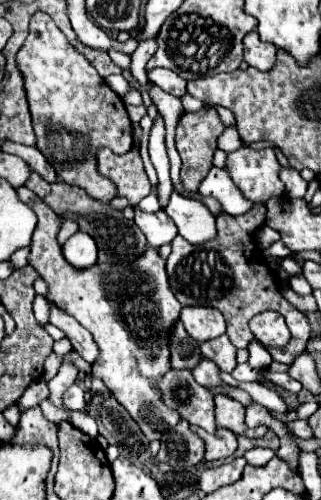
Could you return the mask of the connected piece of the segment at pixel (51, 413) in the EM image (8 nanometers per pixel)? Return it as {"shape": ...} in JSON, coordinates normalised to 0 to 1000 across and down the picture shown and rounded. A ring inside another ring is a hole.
{"shape":[[[137,798],[131,806],[125,806],[125,818],[131,818],[131,826],[137,826],[137,834],[150,838],[150,842],[162,842],[162,846],[181,846],[181,842],[212,842],[212,834],[187,822],[187,818],[174,818],[150,798]]]}

